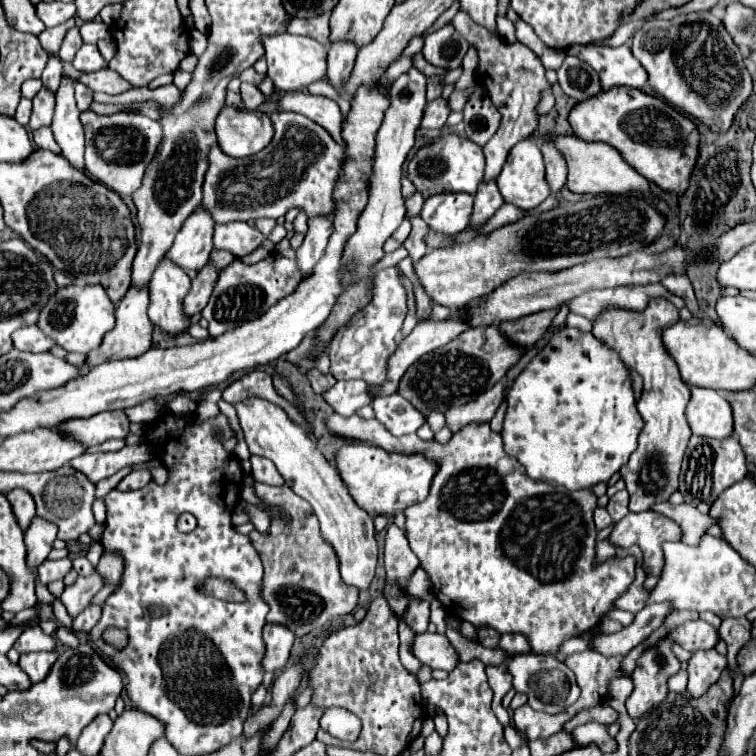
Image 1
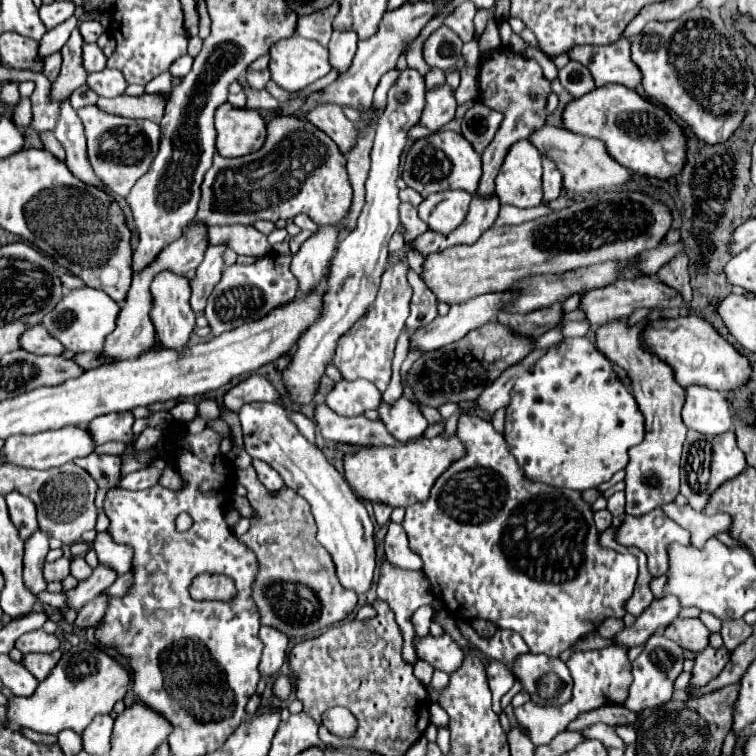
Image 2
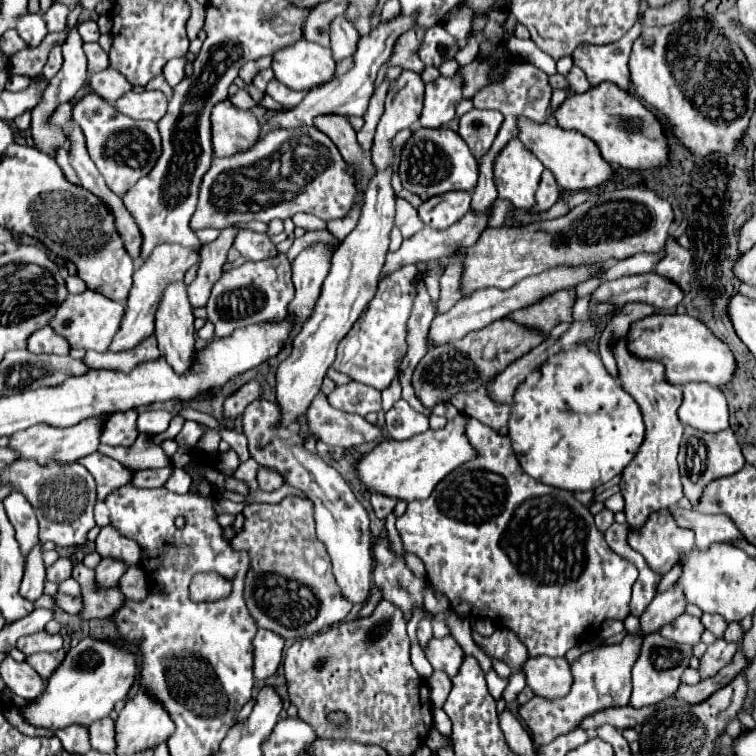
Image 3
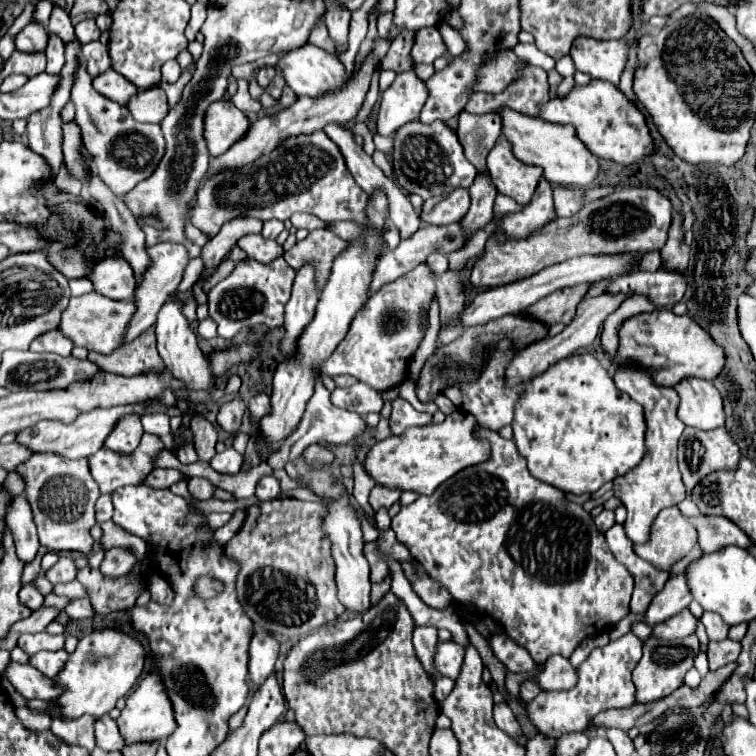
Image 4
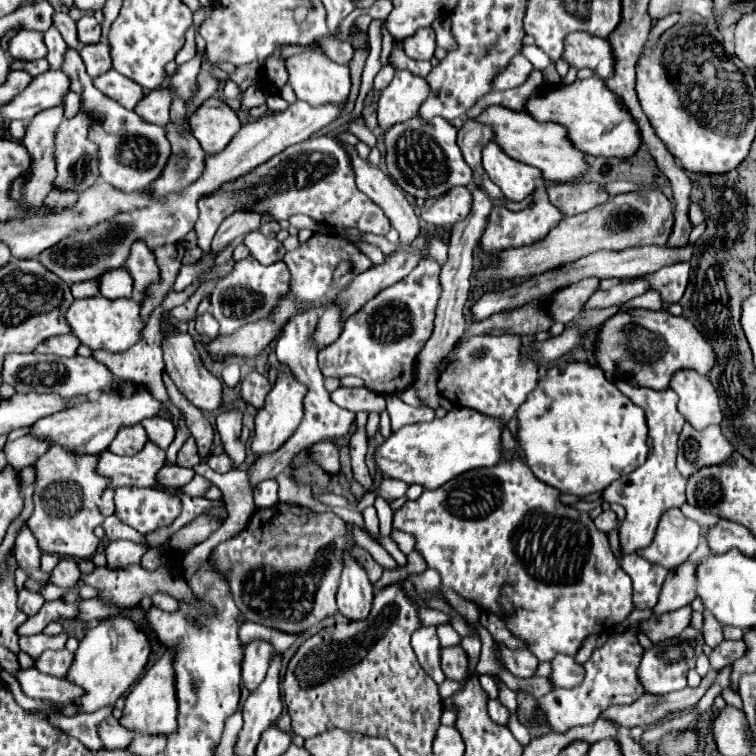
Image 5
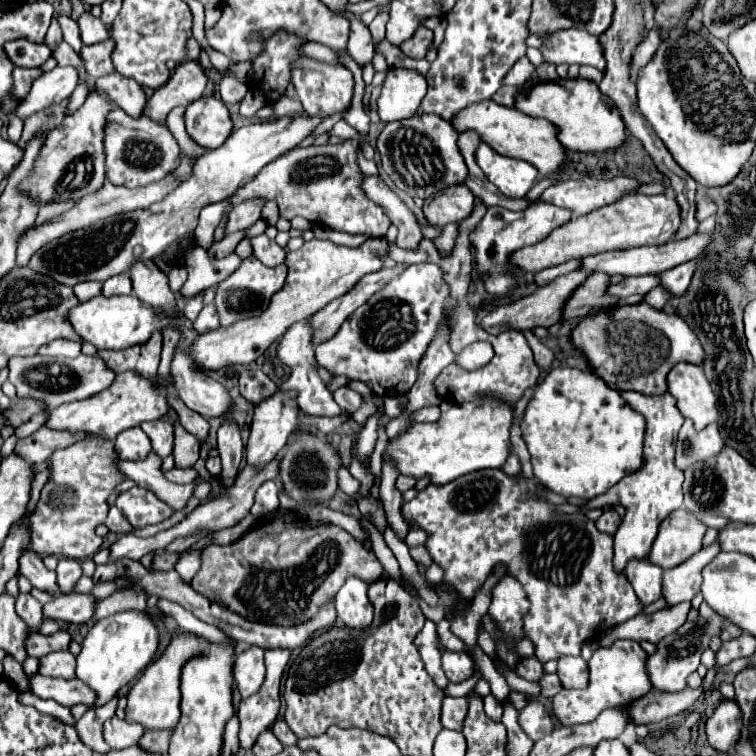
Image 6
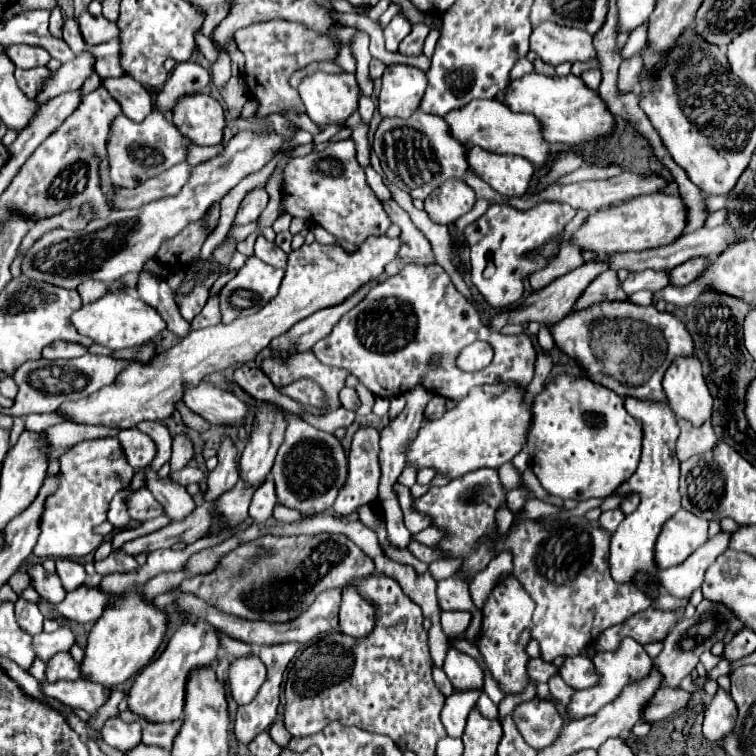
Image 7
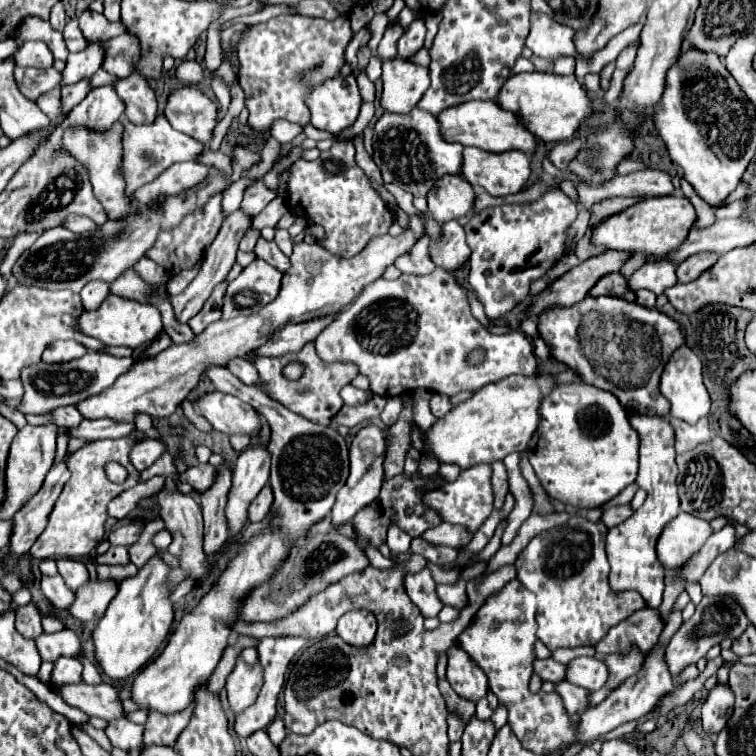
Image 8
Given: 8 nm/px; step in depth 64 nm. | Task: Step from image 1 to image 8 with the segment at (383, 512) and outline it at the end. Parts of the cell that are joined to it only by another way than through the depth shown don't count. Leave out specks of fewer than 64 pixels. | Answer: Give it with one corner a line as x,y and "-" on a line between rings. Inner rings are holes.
546,374
528,378
508,376
500,382
486,384
424,432
424,448
440,464
456,464
460,470
470,468
472,464
492,464
504,460
512,452
524,452
528,440
538,428
540,398
552,388
554,380

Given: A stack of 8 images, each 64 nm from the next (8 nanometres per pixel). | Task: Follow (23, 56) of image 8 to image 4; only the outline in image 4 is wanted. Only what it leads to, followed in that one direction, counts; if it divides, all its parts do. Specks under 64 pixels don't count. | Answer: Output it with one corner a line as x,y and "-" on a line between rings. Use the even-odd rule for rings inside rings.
30,22
16,34
16,48
22,52
42,52
46,48
48,34
42,24

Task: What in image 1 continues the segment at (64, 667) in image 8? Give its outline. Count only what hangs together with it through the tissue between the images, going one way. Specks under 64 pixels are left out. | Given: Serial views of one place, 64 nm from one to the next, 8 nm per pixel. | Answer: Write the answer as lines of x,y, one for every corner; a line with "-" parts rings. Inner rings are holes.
38,652
38,654
22,654
18,660
18,666
28,674
30,682
40,682
48,674
48,668
56,662
56,652

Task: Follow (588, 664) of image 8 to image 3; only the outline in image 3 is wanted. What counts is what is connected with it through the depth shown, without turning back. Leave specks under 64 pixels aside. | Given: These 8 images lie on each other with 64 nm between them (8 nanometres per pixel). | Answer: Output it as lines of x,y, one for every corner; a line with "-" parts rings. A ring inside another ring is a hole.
536,656
524,662
522,672
526,674
526,684
536,696
560,698
570,692
572,672
564,658

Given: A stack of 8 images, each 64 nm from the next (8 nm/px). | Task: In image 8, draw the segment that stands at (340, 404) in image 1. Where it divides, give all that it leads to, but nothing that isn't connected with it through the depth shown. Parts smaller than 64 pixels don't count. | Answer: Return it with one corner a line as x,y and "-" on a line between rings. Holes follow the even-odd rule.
348,384
348,386
342,388
342,400
344,400
346,406
360,406
360,404
366,402
366,392

